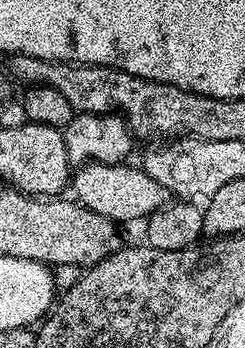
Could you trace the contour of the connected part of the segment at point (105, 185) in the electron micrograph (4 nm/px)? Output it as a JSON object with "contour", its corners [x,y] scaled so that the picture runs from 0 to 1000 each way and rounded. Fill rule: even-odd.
{"contour":[[[367,466],[322,480],[290,503],[286,546],[298,546],[306,578],[347,592],[400,621],[433,621],[453,638],[555,638],[600,632],[637,603],[678,589],[678,552],[592,497],[580,483],[555,489],[539,471],[445,471],[437,466]]]}

